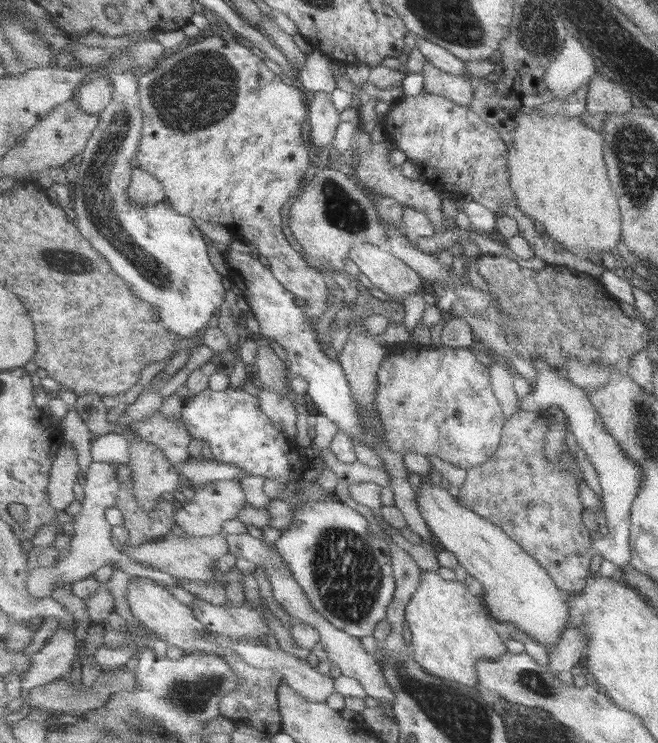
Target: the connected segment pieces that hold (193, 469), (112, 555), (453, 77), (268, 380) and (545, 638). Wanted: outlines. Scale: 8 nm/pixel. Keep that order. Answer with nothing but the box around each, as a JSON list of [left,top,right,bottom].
[[176,459,248,489],[28,462,126,598],[424,60,476,107],[256,346,290,398],[418,476,570,650]]

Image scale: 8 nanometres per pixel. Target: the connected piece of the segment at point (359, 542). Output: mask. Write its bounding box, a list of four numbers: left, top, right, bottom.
[276,495,397,638]

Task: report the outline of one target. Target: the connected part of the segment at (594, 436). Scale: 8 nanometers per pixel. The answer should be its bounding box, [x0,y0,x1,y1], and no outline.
[521,355,642,576]

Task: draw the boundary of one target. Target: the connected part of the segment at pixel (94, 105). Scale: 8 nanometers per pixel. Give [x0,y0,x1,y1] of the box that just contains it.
[80,77,115,115]

